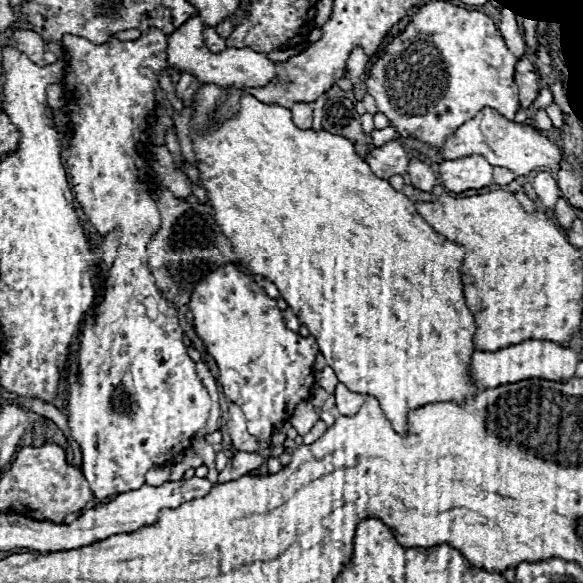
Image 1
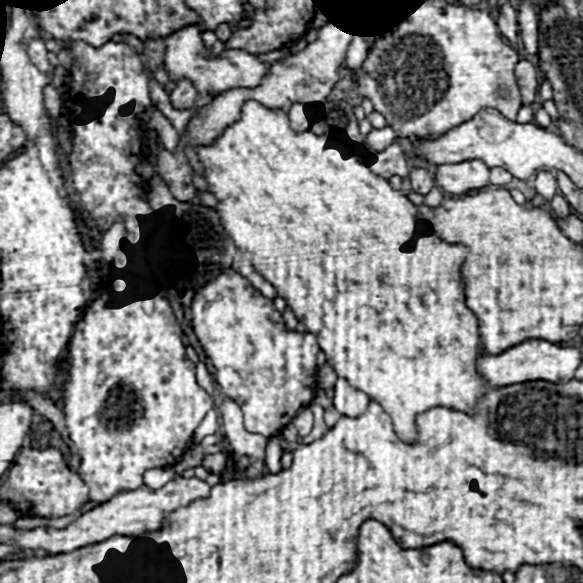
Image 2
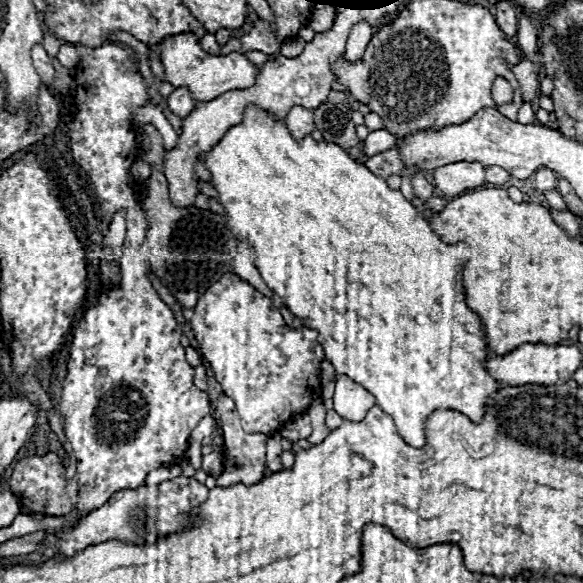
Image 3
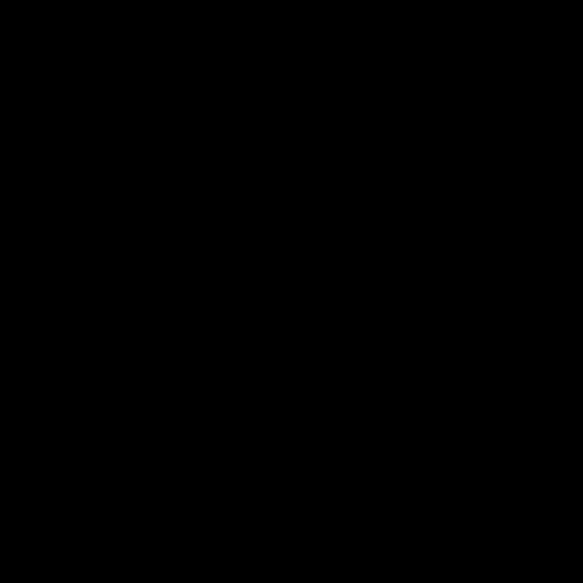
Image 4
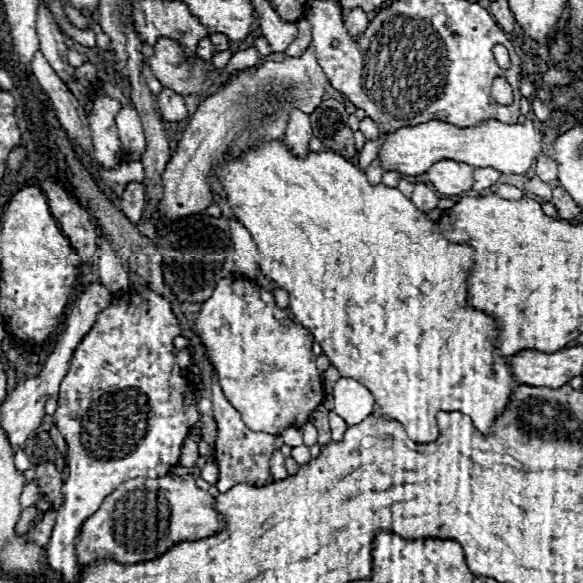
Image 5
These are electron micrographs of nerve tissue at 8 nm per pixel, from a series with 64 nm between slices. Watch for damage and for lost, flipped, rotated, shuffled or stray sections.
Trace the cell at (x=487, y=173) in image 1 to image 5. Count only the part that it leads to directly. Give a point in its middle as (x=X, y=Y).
(x=452, y=178)

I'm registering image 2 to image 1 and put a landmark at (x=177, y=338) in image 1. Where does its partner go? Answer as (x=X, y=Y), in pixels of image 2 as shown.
(x=177, y=338)

